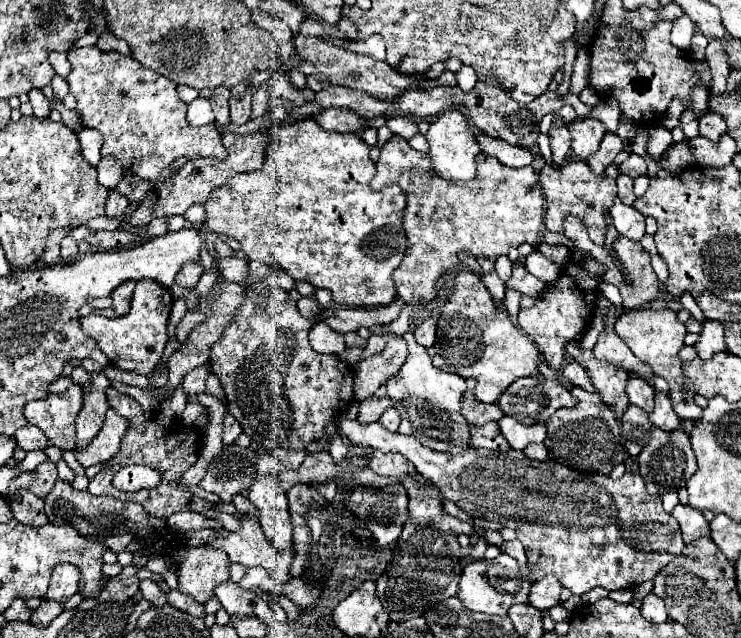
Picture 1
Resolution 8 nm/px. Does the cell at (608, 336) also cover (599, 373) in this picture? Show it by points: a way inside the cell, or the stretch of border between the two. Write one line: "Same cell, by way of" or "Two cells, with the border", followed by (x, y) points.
Two cells, with the border (593, 350), (594, 356), (598, 360), (601, 360), (603, 363), (606, 364), (611, 364), (612, 366), (617, 366), (626, 369), (629, 372), (629, 377)

